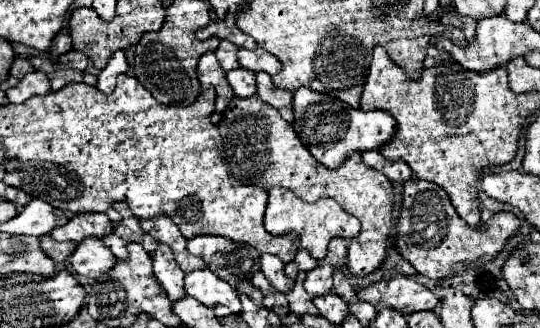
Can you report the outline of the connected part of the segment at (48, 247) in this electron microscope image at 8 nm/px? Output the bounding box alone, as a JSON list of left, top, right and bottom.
[39,235,77,263]

